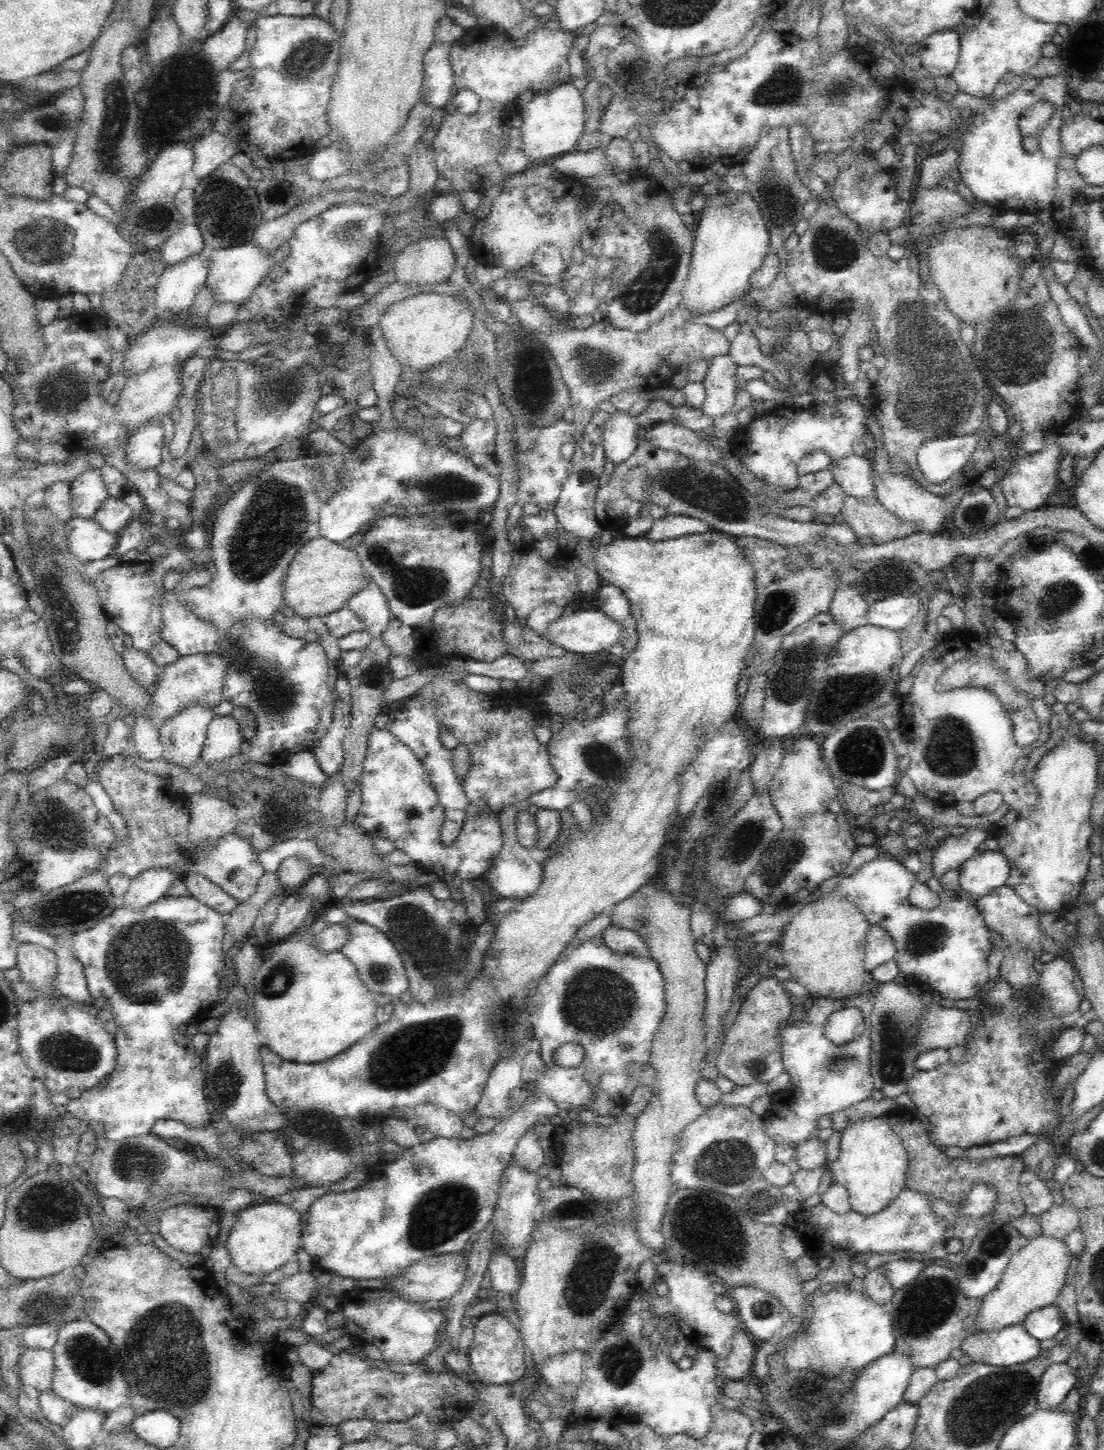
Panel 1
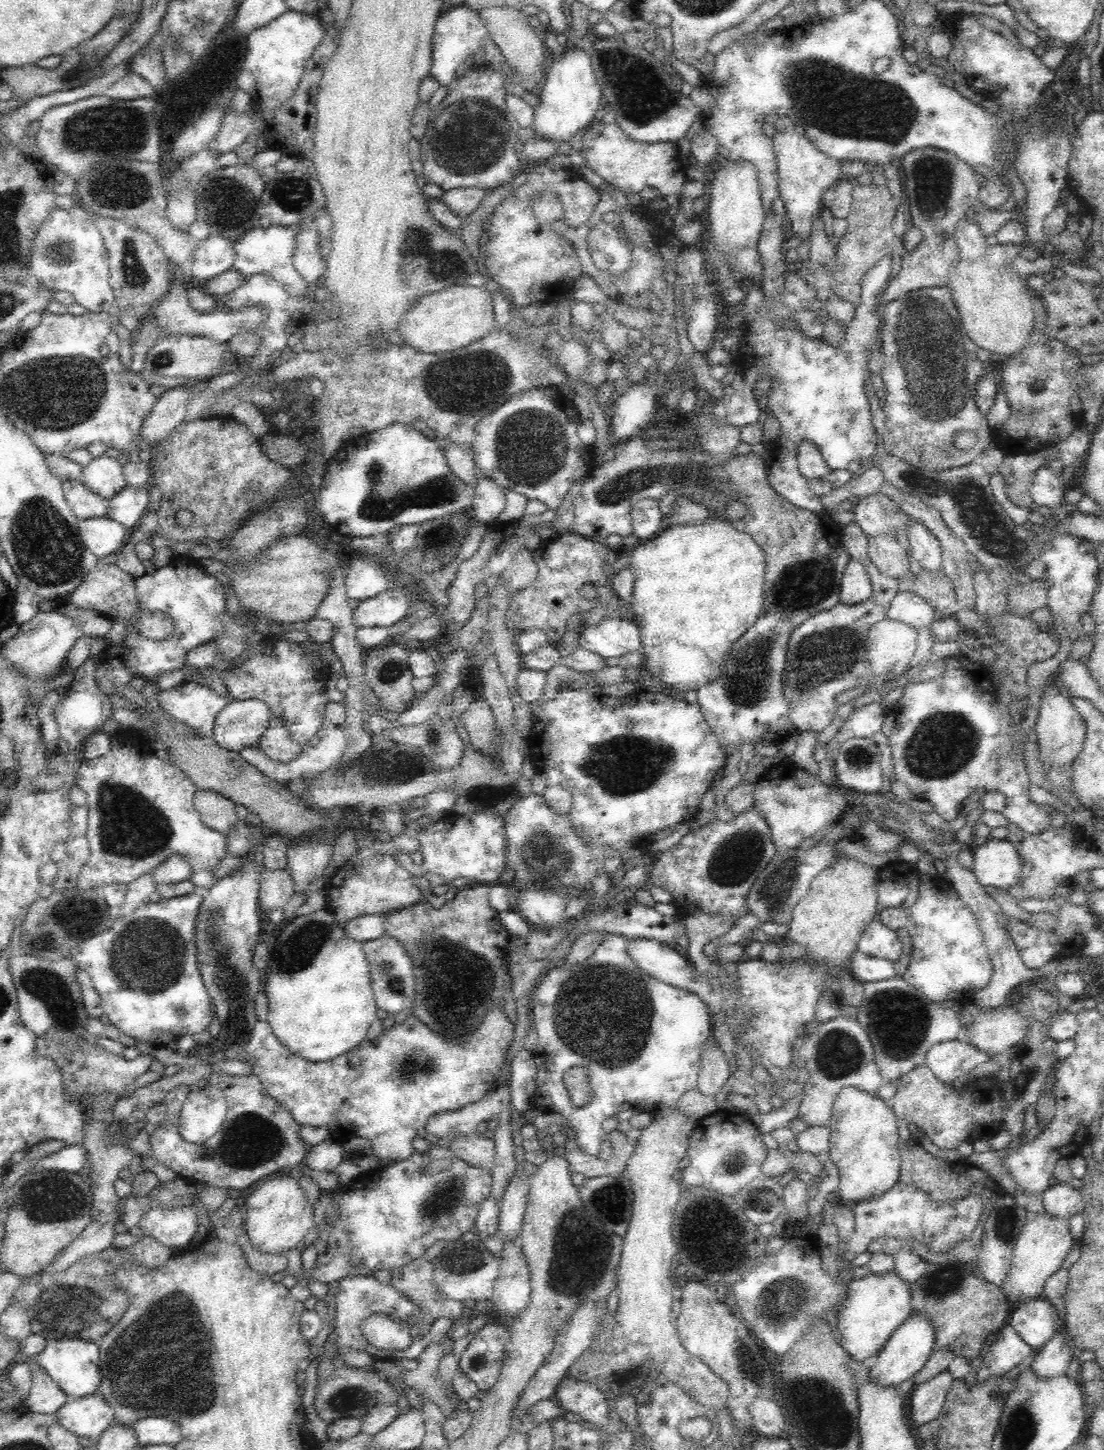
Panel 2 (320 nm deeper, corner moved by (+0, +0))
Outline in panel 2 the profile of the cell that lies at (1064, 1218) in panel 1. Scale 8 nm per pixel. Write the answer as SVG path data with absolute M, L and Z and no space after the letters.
M1053 1182L1040 1197L1045 1212L1062 1220L1069 1220L1071 1216L1082 1213L1085 1208L1080 1191L1067 1182Z

